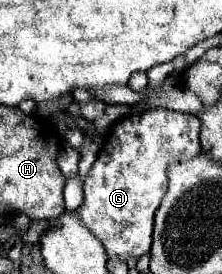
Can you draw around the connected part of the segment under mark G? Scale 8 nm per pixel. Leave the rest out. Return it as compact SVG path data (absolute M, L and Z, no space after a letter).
M153 108L117 122L105 138L95 164L83 182L85 200L77 208L85 226L101 240L109 258L139 258L151 248L153 216L165 190L165 168L171 158L195 156L199 146L199 120L195 114L183 114L167 108Z

